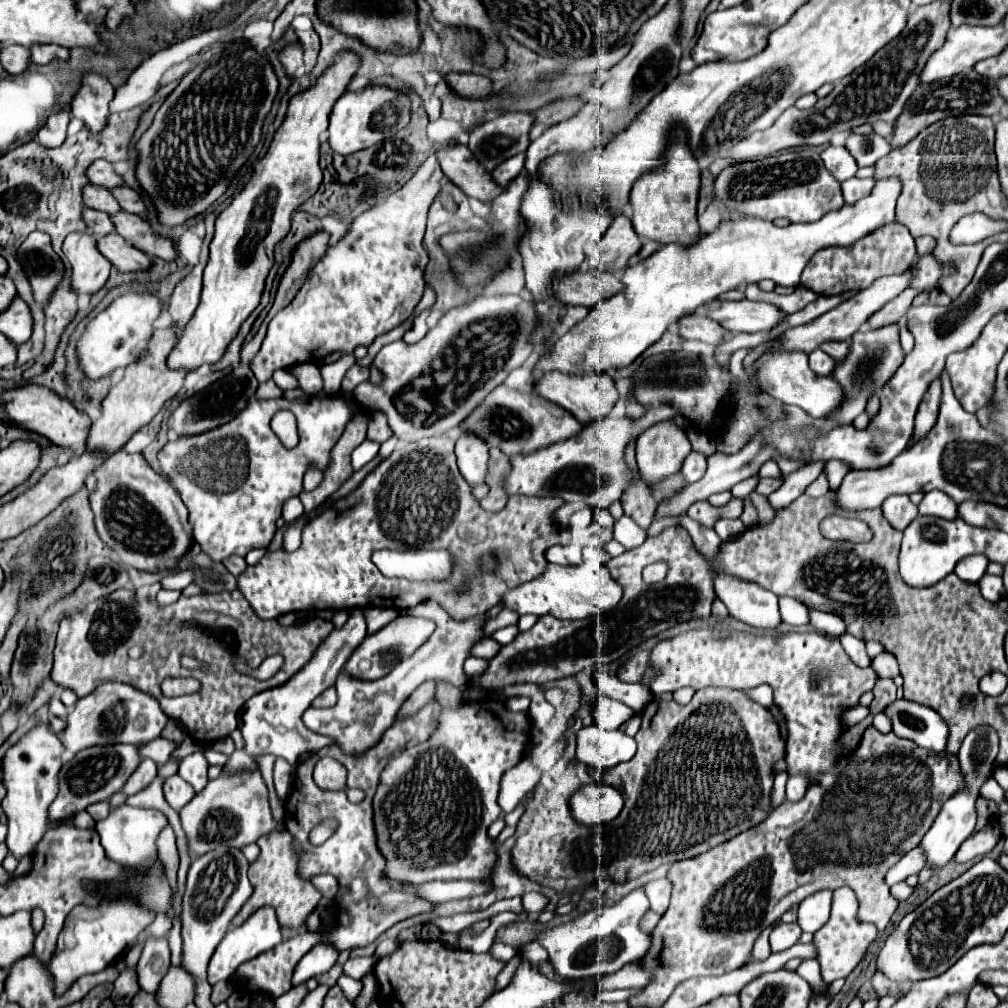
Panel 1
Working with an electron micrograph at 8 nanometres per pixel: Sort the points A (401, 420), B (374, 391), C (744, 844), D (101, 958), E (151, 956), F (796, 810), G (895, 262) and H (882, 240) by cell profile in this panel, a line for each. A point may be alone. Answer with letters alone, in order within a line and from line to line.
A B
C F
D
E
G H

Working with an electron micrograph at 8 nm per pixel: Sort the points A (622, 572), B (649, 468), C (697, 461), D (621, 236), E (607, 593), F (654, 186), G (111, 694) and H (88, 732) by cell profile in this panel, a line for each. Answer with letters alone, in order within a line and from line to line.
A
B
C
D
E
F
G H

